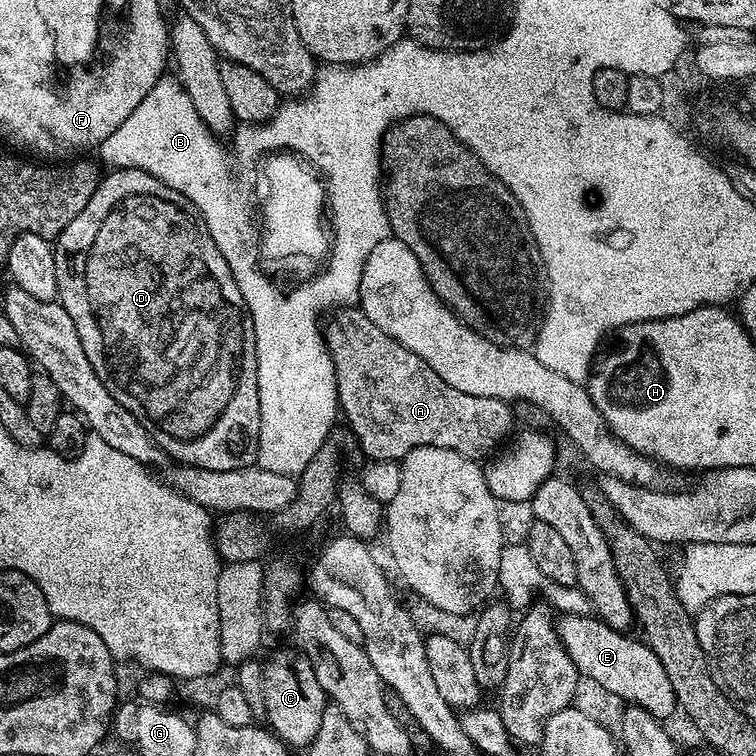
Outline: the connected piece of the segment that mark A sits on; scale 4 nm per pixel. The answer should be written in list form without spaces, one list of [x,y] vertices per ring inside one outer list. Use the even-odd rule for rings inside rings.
[[[359,307],[337,308],[331,316],[332,321],[329,324],[327,321],[322,331],[324,345],[328,347],[328,353],[334,362],[338,408],[343,419],[344,416],[348,419],[348,424],[369,461],[399,462],[418,446],[438,446],[479,461],[480,456],[487,457],[509,439],[508,431],[514,428],[514,421],[512,409],[505,401],[498,398],[478,398],[474,394],[462,394],[462,390],[454,390],[454,386],[442,382],[442,378],[438,378],[438,374],[434,374],[434,370],[430,370],[426,362],[418,358],[418,354],[394,342],[390,334],[382,334],[382,330],[378,330],[378,326],[374,326],[374,322],[370,322],[370,318],[366,318]]]

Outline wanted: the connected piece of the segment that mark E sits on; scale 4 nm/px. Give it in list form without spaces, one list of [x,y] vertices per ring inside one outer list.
[[[564,614],[555,621],[556,632],[560,635],[562,646],[566,646],[566,654],[574,662],[577,673],[588,680],[593,680],[604,692],[617,696],[628,706],[635,706],[646,710],[650,715],[661,722],[667,721],[667,716],[677,715],[678,705],[674,698],[674,686],[670,686],[670,677],[666,675],[662,662],[658,662],[658,654],[650,650],[643,639],[632,637],[632,634],[616,632],[603,620],[590,614]]]

